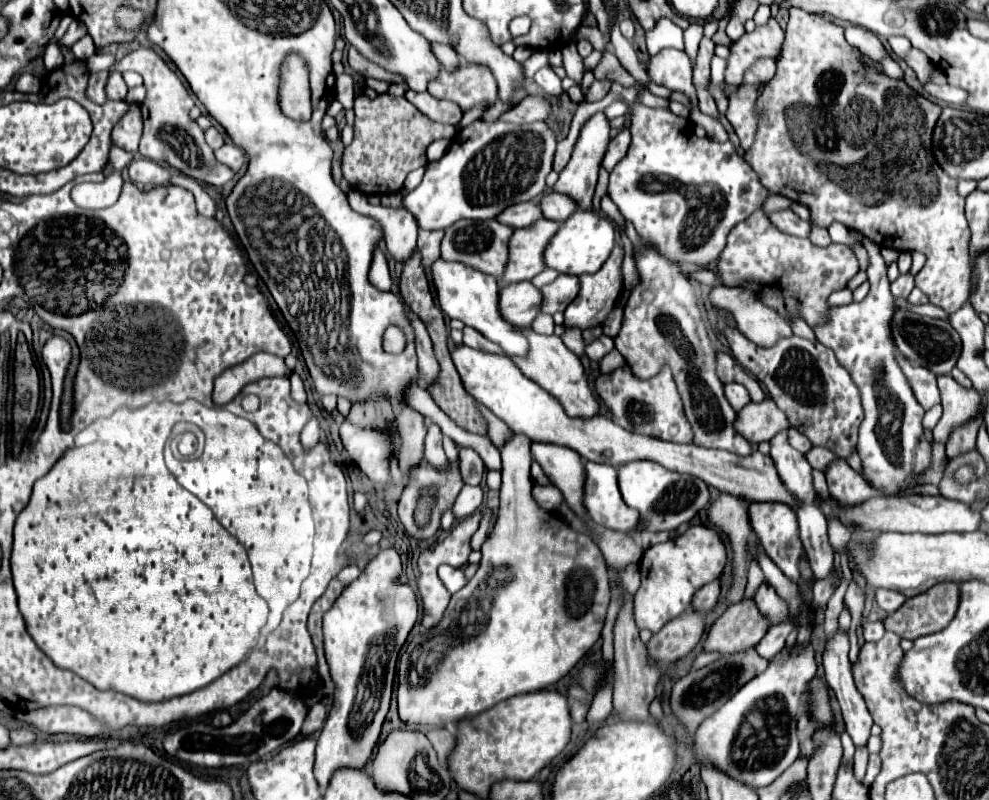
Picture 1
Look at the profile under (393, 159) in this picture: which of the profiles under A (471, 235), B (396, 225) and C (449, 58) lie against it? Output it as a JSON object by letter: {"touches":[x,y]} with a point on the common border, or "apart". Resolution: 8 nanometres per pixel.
{"A":"apart","B":{"touches":[360,191]},"C":"apart"}

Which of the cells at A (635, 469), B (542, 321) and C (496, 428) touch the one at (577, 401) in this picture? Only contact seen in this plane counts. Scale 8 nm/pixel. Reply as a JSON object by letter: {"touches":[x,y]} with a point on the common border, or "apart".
{"A":"apart","B":{"touches":[541,333]},"C":"apart"}

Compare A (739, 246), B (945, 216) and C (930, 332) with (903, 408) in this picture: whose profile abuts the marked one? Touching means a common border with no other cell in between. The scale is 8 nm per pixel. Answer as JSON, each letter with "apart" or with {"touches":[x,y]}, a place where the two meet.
{"A":{"touches":[824,320]},"B":{"touches":[873,241]},"C":{"touches":[890,330]}}

